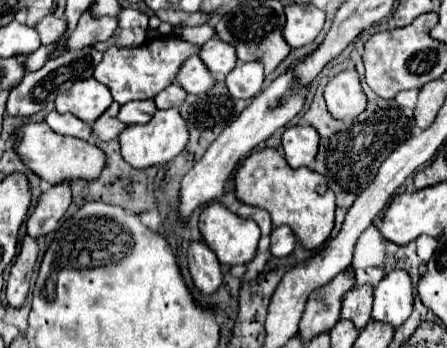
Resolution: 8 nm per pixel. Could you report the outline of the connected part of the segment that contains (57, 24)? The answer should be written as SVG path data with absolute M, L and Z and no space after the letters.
M46 16L46 18L42 18L42 20L34 26L34 30L38 30L38 36L40 36L42 44L46 46L46 44L56 42L56 40L64 34L64 30L66 30L66 20L56 18L56 16Z

